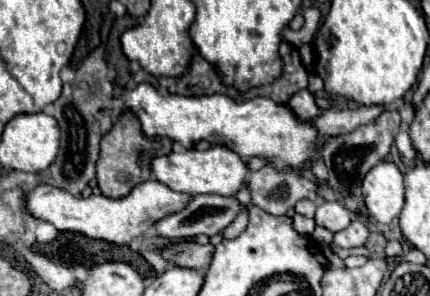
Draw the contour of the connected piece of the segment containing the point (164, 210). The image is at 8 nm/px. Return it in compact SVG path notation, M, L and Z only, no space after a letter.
M143 181L131 189L131 193L123 199L109 199L105 195L91 197L73 197L69 191L53 187L53 185L37 185L25 195L25 209L31 217L47 221L55 225L57 231L73 231L87 235L91 239L103 239L115 245L129 245L137 235L145 233L159 219L183 211L191 195L177 193L163 185L161 181Z

